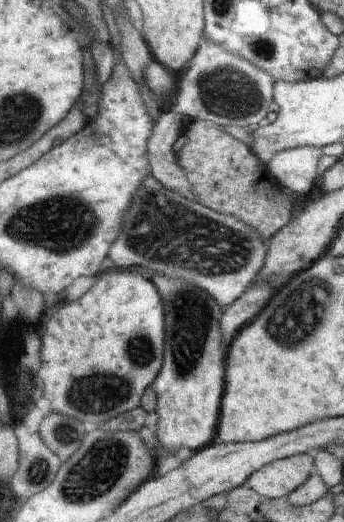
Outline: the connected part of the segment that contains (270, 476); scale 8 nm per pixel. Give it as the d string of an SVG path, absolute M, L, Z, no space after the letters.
M311 454L292 455L263 466L245 481L249 489L267 499L281 499L316 474Z

